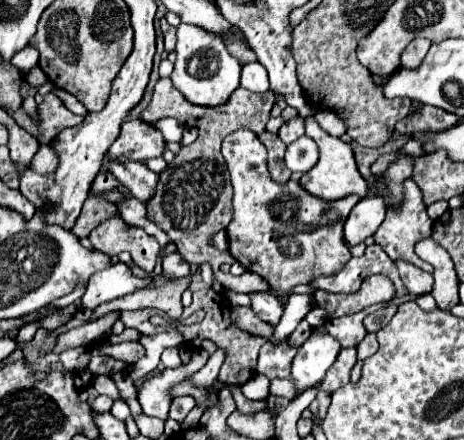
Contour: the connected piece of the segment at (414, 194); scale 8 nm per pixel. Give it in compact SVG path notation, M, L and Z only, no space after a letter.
M408 178L408 182L402 182L402 186L406 188L404 190L404 198L400 204L390 204L388 210L386 210L386 220L380 224L380 228L376 230L374 234L374 240L384 248L384 252L392 258L392 260L406 260L426 272L434 272L434 266L424 262L416 252L414 252L414 246L432 236L432 220L430 216L426 214L426 206L422 202L422 196L420 196L420 188L414 184L412 178Z

